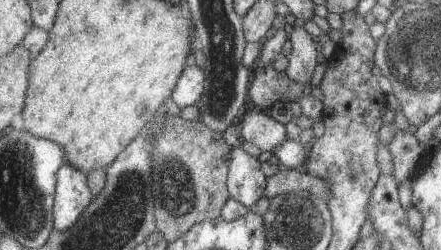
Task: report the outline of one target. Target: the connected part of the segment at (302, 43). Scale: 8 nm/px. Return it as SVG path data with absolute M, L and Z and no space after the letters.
M294 27L290 35L292 51L288 56L286 73L292 81L307 84L318 64L317 40L304 27Z

